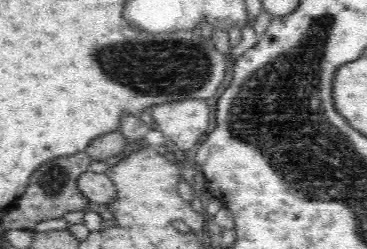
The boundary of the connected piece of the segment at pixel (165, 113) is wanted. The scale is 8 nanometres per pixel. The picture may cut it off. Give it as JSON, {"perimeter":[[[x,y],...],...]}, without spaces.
{"perimeter":[[[185,99],[182,101],[163,103],[151,107],[151,114],[155,127],[168,139],[171,139],[178,149],[186,152],[194,149],[205,137],[206,129],[210,125],[210,109],[208,103],[202,99]]]}

